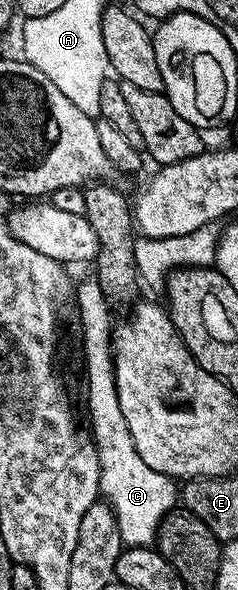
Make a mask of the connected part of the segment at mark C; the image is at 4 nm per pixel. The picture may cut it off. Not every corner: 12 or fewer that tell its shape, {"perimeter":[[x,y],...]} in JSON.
{"perimeter":[[73,295],[99,489],[127,547],[156,542],[177,483],[141,461],[117,401],[112,308]]}

